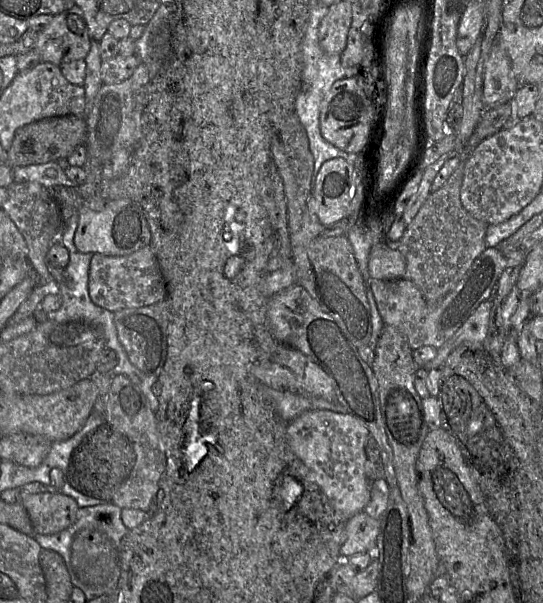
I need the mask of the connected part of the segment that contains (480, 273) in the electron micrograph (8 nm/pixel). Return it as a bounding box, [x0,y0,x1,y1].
[367,247,527,350]

